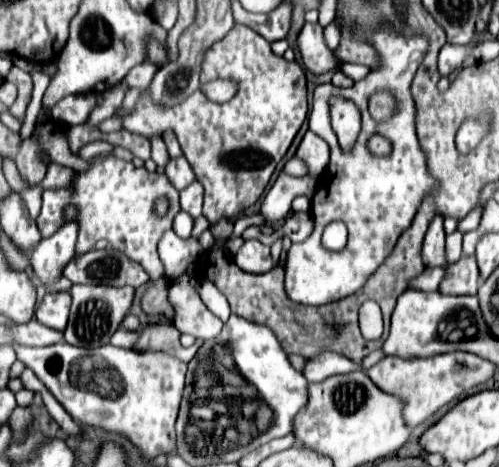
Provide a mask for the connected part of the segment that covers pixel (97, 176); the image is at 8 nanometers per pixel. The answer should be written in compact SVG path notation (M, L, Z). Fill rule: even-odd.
M110 155L96 157L94 167L88 173L76 173L74 191L48 189L42 193L42 211L36 219L42 237L50 237L64 223L62 211L68 203L76 205L80 211L80 215L76 217L76 221L80 223L76 255L90 251L98 239L106 239L114 249L126 253L132 261L140 263L150 279L164 277L164 265L158 257L158 241L162 239L164 231L172 229L174 215L180 213L178 191L164 173L150 175L144 167L134 167L130 161L122 161ZM160 195L170 199L170 211L166 217L158 219L152 213L152 203Z

